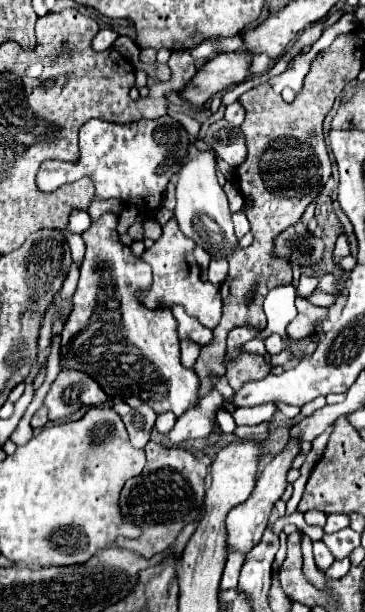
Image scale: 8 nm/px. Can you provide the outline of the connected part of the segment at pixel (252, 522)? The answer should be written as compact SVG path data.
M290 438L288 444L282 448L280 454L274 456L274 460L262 470L258 482L256 482L256 488L254 492L248 496L248 500L244 500L242 504L236 504L230 512L228 512L228 518L226 518L226 526L228 526L228 548L234 550L234 552L250 552L262 538L266 526L268 526L268 518L270 518L270 512L274 508L274 504L280 500L280 496L284 494L286 486L288 486L288 480L286 480L286 474L288 470L292 468L292 460L300 454L300 440L296 438Z

